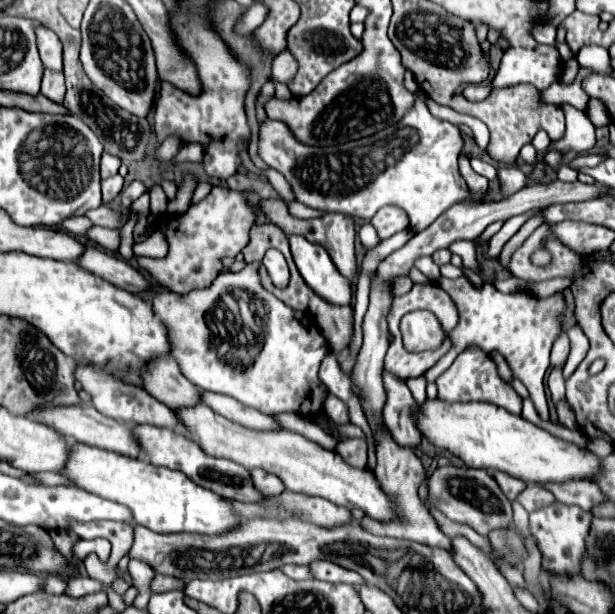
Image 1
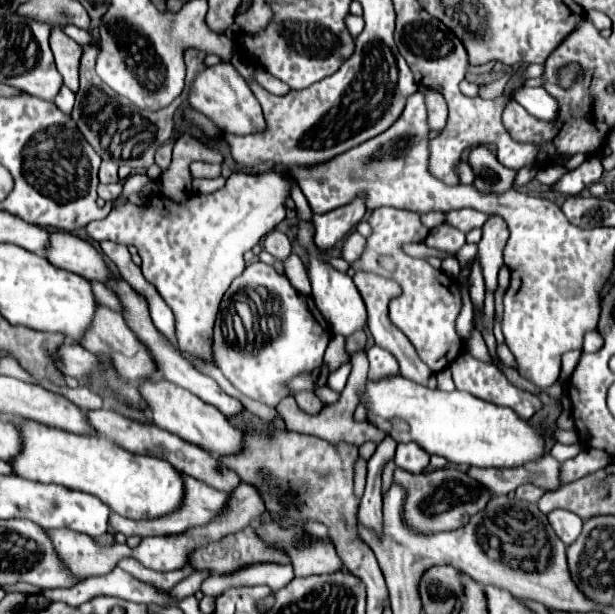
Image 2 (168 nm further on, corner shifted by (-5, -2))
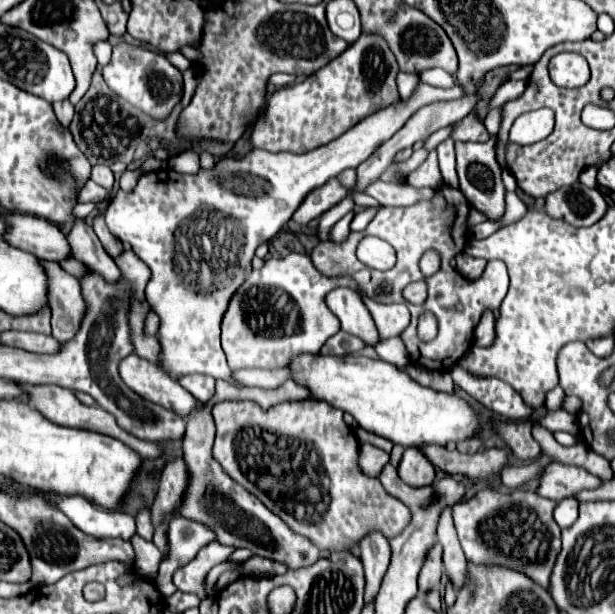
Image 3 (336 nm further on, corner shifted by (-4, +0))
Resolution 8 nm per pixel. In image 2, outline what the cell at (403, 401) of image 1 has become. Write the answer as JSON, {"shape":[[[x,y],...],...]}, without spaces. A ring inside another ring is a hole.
{"shape":[[[415,442],[399,444],[397,454],[395,454],[395,464],[403,470],[423,472],[429,466],[429,454]]]}

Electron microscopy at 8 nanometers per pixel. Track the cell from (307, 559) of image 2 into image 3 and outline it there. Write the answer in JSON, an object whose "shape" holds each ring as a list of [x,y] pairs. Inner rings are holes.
{"shape":[[[216,380],[216,396],[208,400],[208,404],[202,404],[188,416],[188,430],[186,438],[182,440],[182,452],[184,462],[188,466],[188,492],[184,494],[184,504],[180,504],[180,512],[176,516],[184,516],[196,522],[206,524],[216,532],[216,540],[226,546],[234,548],[248,548],[258,556],[278,560],[288,564],[288,568],[300,568],[306,564],[312,564],[320,558],[320,550],[304,536],[292,532],[278,516],[274,516],[256,496],[252,496],[246,488],[236,484],[214,460],[212,456],[212,442],[214,442],[214,420],[212,420],[212,406],[216,402],[226,400],[226,396],[240,396],[242,400],[256,400],[264,410],[270,406],[284,402],[284,400],[304,400],[310,396],[310,392],[300,392],[300,386],[292,380],[284,382],[282,386],[274,390],[264,388],[238,388],[228,384],[226,380]]]}

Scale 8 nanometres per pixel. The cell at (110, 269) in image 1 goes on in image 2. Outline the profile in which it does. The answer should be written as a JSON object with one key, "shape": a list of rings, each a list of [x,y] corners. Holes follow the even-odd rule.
{"shape":[[[69,232],[51,234],[47,258],[51,264],[73,274],[79,274],[87,280],[107,284],[111,278],[111,270],[105,256],[91,242]]]}

